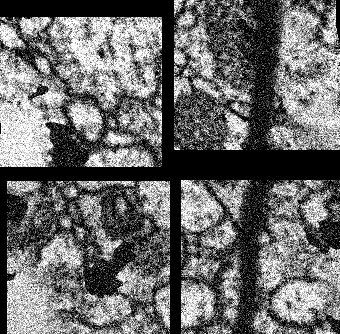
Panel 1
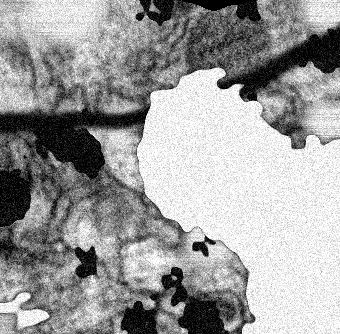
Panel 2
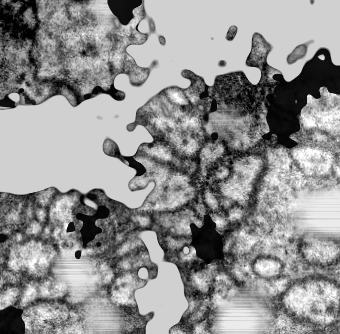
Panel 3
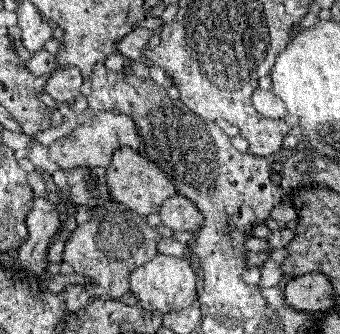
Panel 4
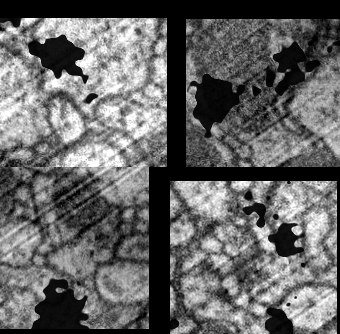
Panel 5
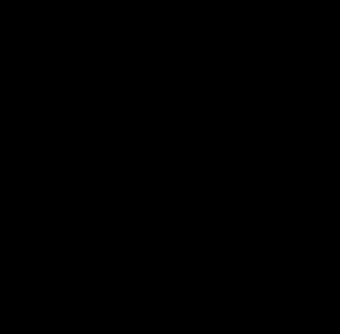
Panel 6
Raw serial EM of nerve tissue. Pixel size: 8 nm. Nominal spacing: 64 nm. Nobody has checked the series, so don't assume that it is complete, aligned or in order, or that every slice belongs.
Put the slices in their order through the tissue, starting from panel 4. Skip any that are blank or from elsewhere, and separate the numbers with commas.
4, 2, 1, 5, 3

